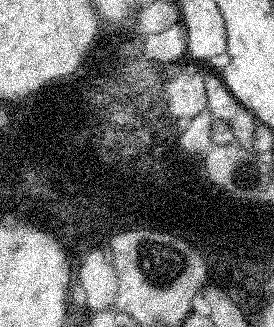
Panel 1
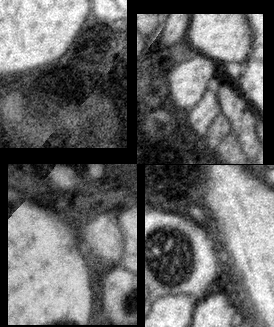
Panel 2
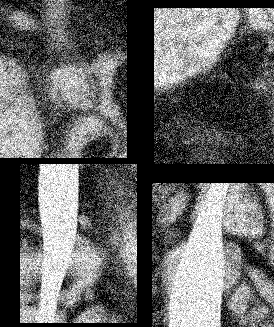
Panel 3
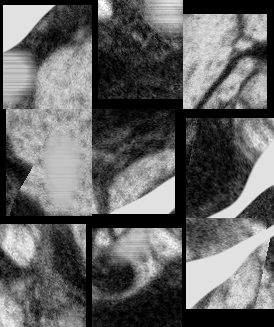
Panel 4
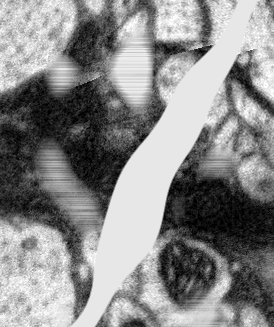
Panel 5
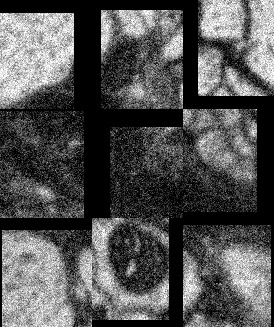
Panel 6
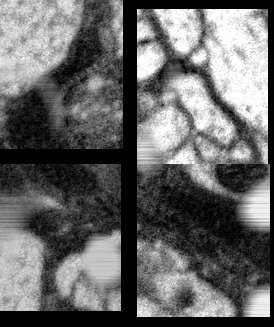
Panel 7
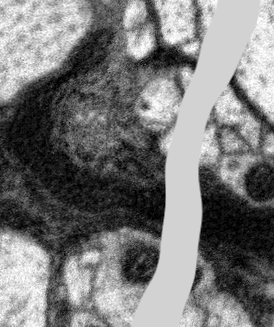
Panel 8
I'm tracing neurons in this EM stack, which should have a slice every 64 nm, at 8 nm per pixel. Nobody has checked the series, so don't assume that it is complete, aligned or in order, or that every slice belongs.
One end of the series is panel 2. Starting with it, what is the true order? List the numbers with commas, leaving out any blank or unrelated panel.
2, 3, 6, 5, 1, 8, 4, 7

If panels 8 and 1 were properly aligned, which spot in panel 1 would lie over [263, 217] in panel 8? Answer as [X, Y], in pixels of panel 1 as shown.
[245, 214]

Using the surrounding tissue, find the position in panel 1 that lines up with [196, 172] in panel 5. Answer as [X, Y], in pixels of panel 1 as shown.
[169, 160]

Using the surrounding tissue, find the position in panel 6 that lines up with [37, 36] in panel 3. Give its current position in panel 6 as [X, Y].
[58, 206]

